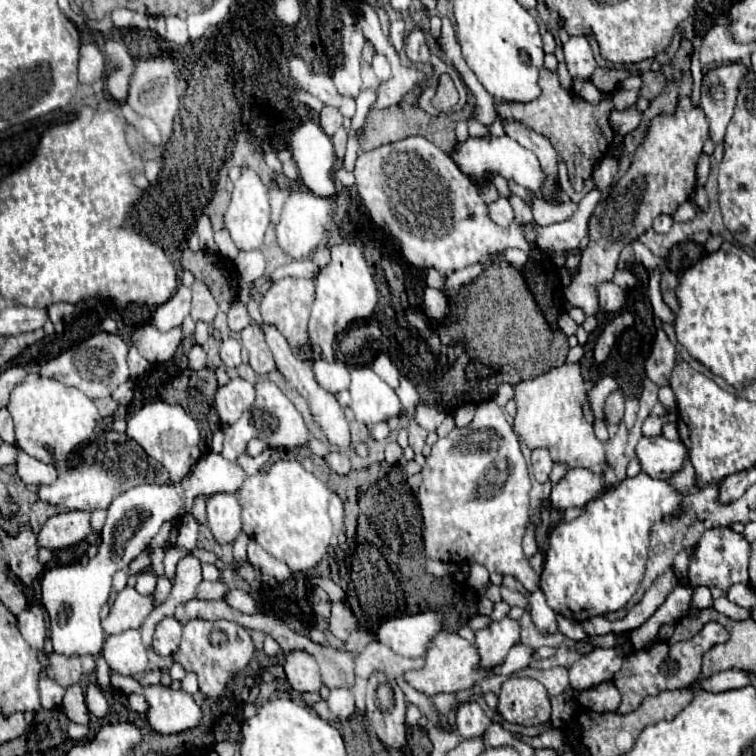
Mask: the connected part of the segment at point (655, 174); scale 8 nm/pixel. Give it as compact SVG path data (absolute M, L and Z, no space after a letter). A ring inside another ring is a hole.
M680 97L672 115L660 115L652 121L644 143L638 147L628 173L612 187L612 193L600 203L590 217L590 243L584 249L578 275L564 289L570 305L580 307L586 315L598 311L598 285L612 281L620 251L642 233L652 229L652 221L666 213L674 215L684 205L696 187L696 163L702 155L704 141L710 137L710 121L702 107L696 107L690 97Z

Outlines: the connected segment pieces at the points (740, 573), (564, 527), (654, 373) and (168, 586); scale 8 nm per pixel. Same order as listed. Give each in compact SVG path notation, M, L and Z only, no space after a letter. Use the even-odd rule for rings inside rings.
M730 527L710 529L702 535L700 543L696 545L696 555L688 567L688 579L696 587L716 585L728 591L728 587L734 583L748 583L748 557L750 557L750 543L742 535L734 533Z
M642 471L632 479L624 479L618 489L606 491L602 497L588 501L580 517L570 523L560 523L550 533L550 547L546 553L544 571L540 575L540 587L546 595L548 605L560 615L566 615L570 611L572 619L576 621L622 609L642 581L644 565L648 559L650 525L658 519L676 515L680 511L680 503L682 495L674 495L674 489L668 481L642 481Z
M660 331L660 335L662 337L654 339L652 353L646 359L646 375L650 381L654 381L656 385L662 387L662 385L668 385L668 381L670 381L670 373L676 363L676 349L664 331Z
M158 577L158 585L154 589L154 595L156 595L156 605L160 605L162 601L166 601L166 597L170 595L172 591L172 579L168 577Z

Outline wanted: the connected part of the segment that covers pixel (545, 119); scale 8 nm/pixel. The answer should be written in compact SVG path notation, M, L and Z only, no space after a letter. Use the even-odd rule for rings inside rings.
M550 69L540 71L540 87L542 95L534 99L532 103L498 103L496 111L500 117L520 121L534 129L536 133L542 133L550 139L550 143L556 147L556 151L564 157L570 183L576 191L582 191L584 181L592 175L594 165L602 161L602 155L612 143L612 129L610 129L610 113L614 111L614 101L610 93L602 93L598 103L588 103L584 97L574 95L570 89L564 89L560 85L558 73Z

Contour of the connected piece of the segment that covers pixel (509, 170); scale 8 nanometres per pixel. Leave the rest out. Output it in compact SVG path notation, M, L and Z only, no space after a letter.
M508 135L494 137L492 141L486 141L482 137L470 137L466 143L456 143L452 159L456 161L456 165L460 167L462 173L474 175L476 179L482 179L482 175L486 175L486 171L494 171L494 173L500 173L506 179L510 179L510 177L516 179L518 185L526 187L534 193L540 193L542 185L546 183L546 173L542 171L534 153L526 151L522 145L512 141Z

